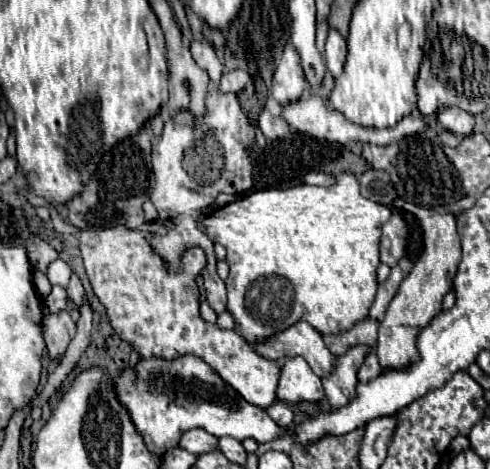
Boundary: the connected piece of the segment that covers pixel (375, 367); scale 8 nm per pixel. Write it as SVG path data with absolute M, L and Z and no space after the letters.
M371 351L371 353L365 357L363 365L359 367L359 373L357 373L357 377L359 377L359 381L371 381L371 377L377 377L379 373L381 373L379 359L377 359L375 351Z

